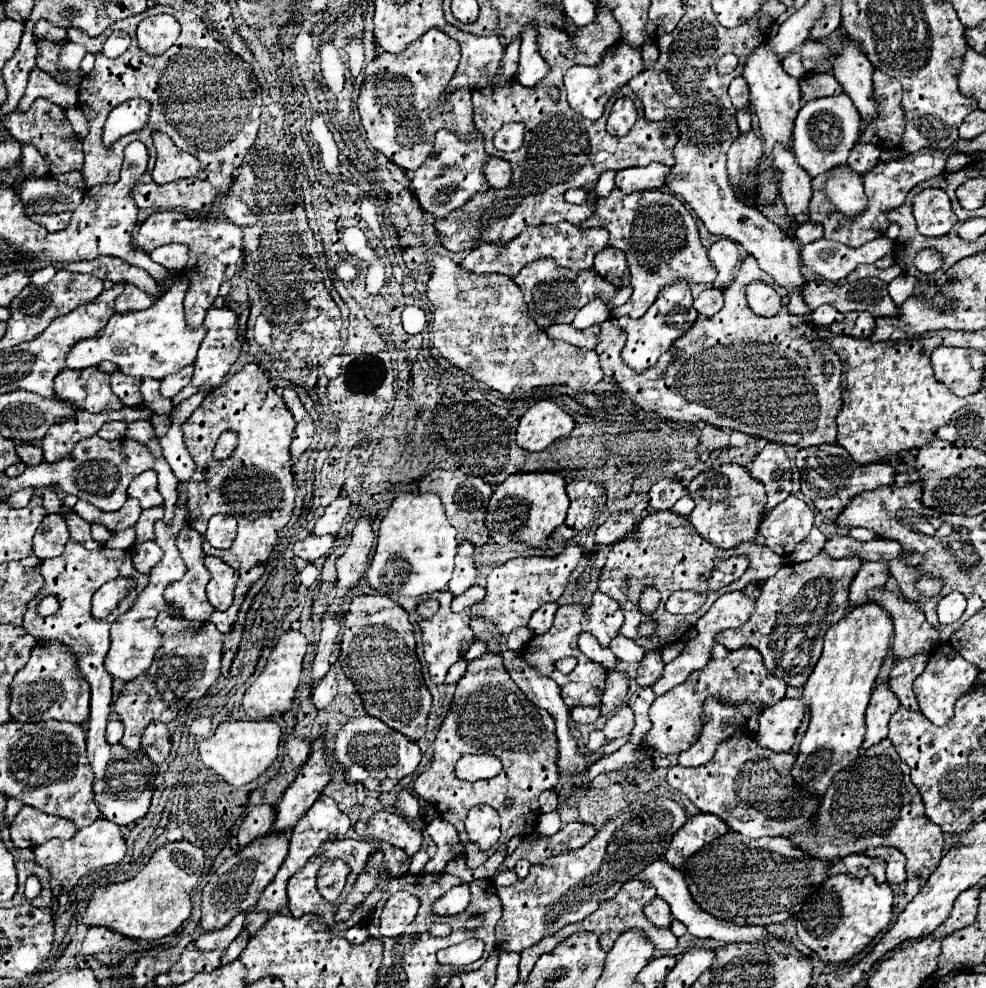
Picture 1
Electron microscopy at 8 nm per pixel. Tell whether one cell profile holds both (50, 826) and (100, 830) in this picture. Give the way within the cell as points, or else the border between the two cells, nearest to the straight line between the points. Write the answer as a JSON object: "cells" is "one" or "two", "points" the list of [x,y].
{"cells":"two","points":[[33,849],[45,844],[48,840],[69,840],[76,835],[77,829]]}

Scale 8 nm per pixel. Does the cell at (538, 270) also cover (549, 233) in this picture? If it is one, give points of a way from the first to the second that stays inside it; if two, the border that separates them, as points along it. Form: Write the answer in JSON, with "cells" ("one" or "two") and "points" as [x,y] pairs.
{"cells":"two","points":[[514,279],[514,276],[526,264],[531,264],[534,260],[543,257],[552,257],[558,266],[571,268],[573,271],[580,271]]}

